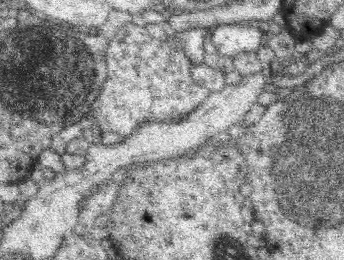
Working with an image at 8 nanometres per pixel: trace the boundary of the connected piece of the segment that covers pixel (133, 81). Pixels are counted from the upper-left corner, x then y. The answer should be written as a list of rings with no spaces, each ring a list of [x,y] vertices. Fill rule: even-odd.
[[[128,23],[124,25],[117,33],[109,37],[109,44],[105,50],[106,54],[106,84],[102,84],[102,92],[98,92],[98,104],[94,104],[93,110],[93,120],[97,121],[97,127],[101,128],[103,131],[116,132],[119,136],[130,136],[142,122],[167,122],[172,120],[186,120],[187,116],[190,116],[190,112],[194,108],[198,107],[199,104],[202,104],[206,97],[210,94],[209,89],[204,86],[198,85],[194,79],[192,79],[192,72],[190,68],[193,65],[190,62],[190,59],[185,55],[185,52],[182,48],[172,46],[168,44],[166,39],[156,39],[153,38],[149,33],[147,33],[144,27],[135,25],[134,23]]]

